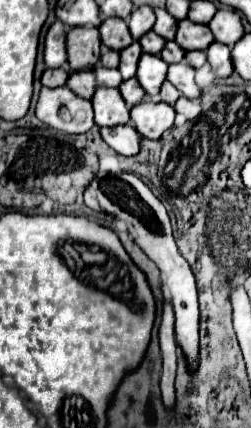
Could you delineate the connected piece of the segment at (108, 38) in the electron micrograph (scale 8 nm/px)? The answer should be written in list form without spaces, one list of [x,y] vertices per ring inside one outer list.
[[[106,18],[98,30],[100,30],[102,42],[104,42],[110,50],[118,50],[118,52],[120,52],[122,48],[130,46],[130,42],[132,42],[132,36],[130,36],[128,26],[126,26],[124,20]]]

